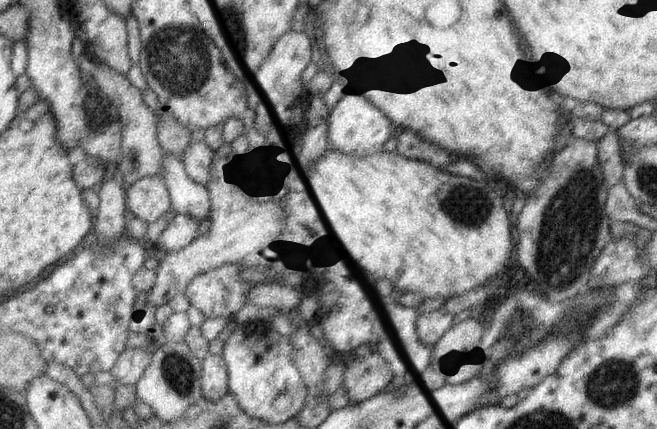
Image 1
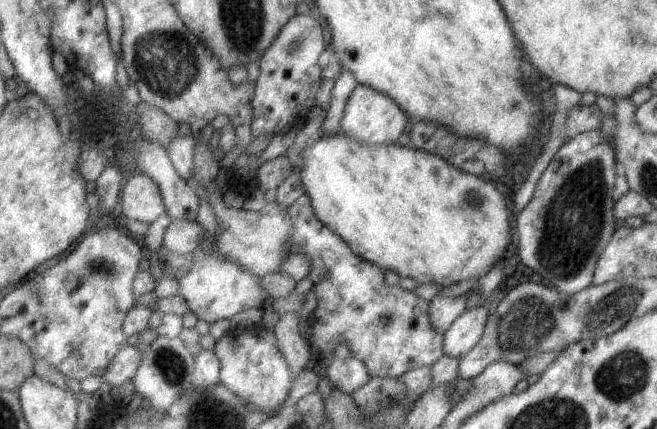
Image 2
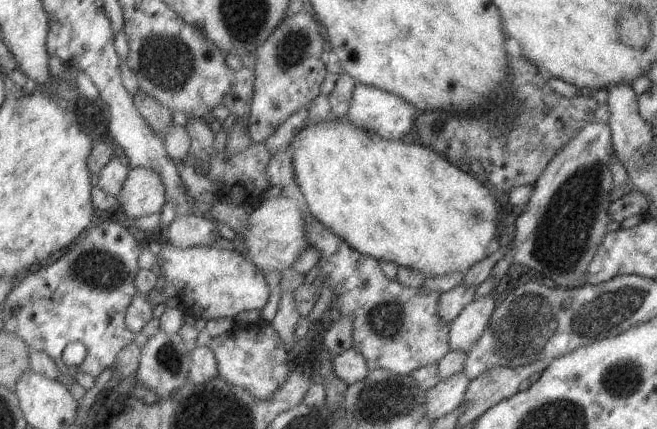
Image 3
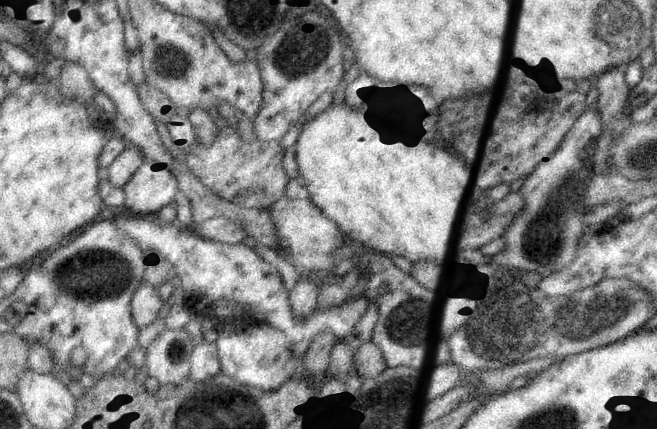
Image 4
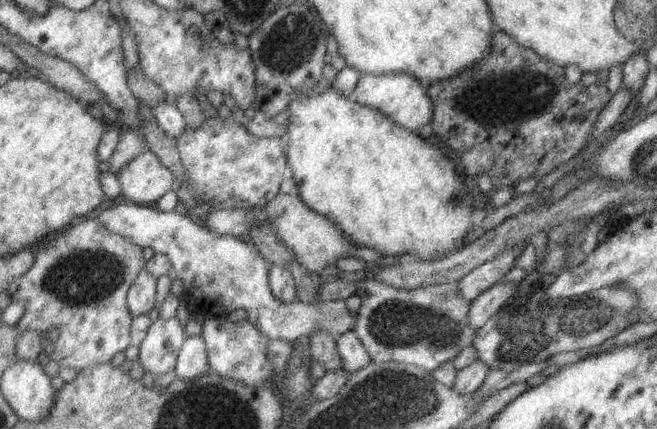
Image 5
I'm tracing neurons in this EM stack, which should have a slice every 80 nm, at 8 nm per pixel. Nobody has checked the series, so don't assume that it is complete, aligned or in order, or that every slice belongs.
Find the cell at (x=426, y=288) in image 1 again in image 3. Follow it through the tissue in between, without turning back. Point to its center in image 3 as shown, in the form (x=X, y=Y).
(x=401, y=203)

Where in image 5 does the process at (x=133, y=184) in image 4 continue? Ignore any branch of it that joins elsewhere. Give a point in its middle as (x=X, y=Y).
(x=148, y=178)

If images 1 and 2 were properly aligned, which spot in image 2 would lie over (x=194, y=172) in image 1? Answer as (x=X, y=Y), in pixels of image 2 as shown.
(x=184, y=180)

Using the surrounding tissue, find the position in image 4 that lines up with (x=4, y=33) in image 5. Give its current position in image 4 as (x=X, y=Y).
(x=13, y=31)

